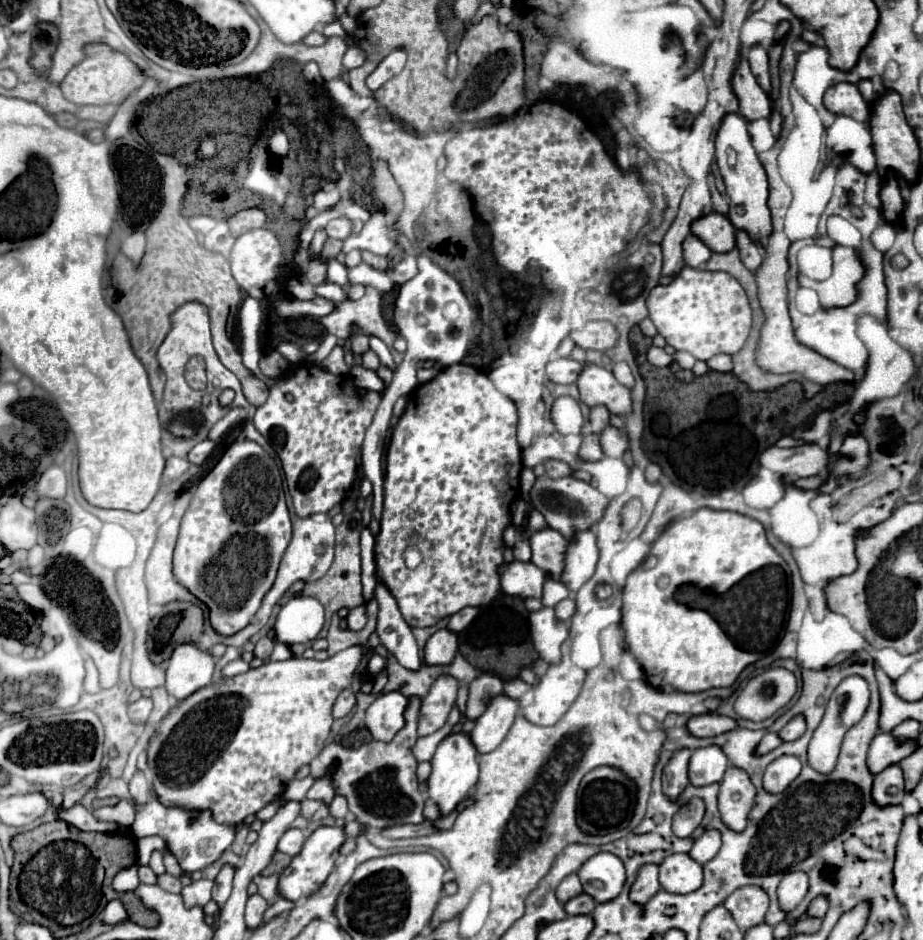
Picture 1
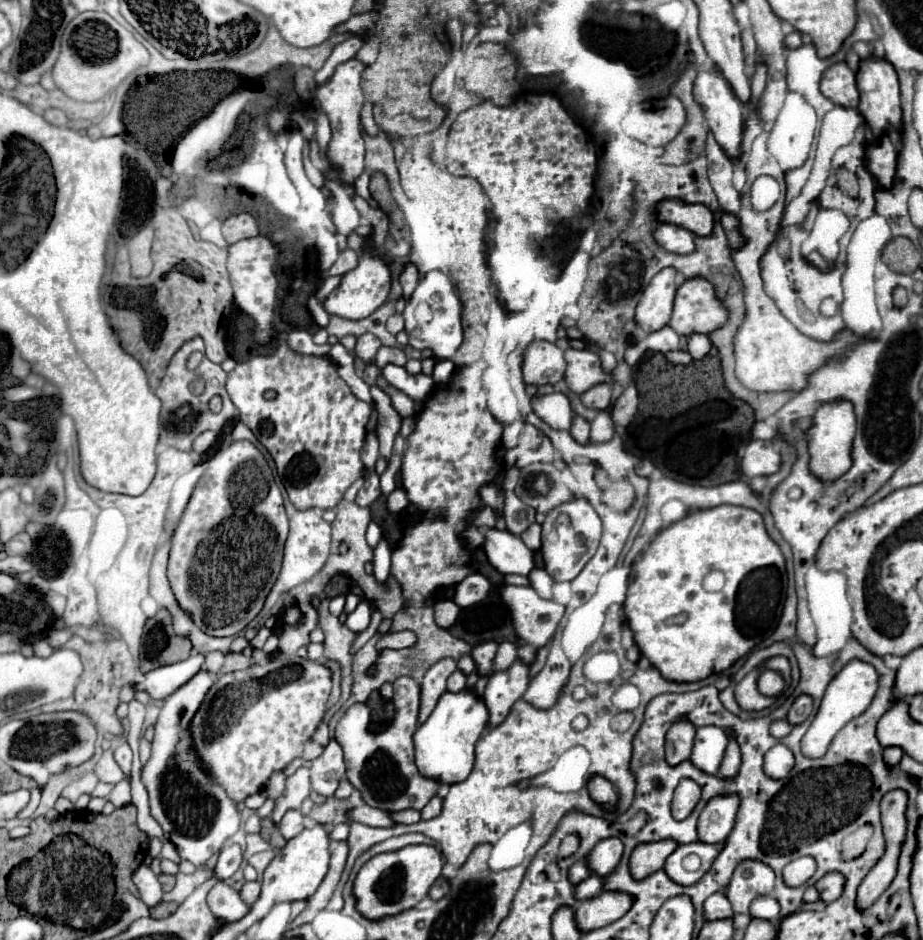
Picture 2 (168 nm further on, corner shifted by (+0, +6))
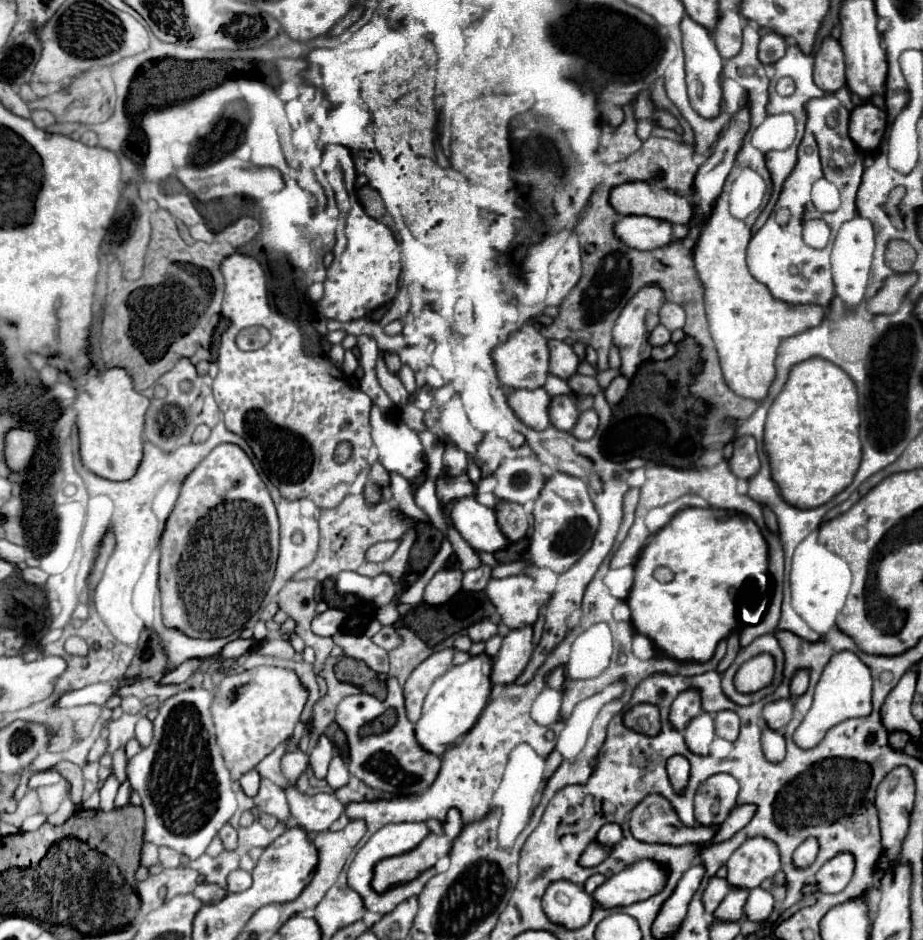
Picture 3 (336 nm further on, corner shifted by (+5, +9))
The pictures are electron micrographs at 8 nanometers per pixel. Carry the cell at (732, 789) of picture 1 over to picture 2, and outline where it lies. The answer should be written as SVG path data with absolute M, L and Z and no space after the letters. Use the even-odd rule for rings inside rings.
M729 737L729 745L727 745L727 753L723 757L721 769L717 773L719 779L733 779L739 775L739 767L741 767L741 753L739 753L739 745L735 743L733 737Z

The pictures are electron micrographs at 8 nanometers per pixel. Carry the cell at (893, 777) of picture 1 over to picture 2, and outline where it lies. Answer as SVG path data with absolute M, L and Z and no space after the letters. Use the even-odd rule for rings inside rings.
M887 747L885 749L885 755L883 755L883 759L885 759L885 763L887 763L887 767L895 767L895 765L899 765L899 761L901 761L901 755L903 755L903 751L899 749L899 747Z

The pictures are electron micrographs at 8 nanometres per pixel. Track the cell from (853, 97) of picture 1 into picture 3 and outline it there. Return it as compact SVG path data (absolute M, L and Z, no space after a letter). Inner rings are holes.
M828 36L822 40L820 50L816 52L814 64L814 82L824 92L836 92L846 84L844 78L844 56L836 38Z

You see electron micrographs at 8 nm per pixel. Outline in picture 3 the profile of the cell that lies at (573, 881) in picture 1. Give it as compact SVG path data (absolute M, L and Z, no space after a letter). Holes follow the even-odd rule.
M592 842L586 852L582 854L580 862L582 866L598 866L602 860L606 860L612 852L612 846L604 846L604 844L598 844L598 842Z

